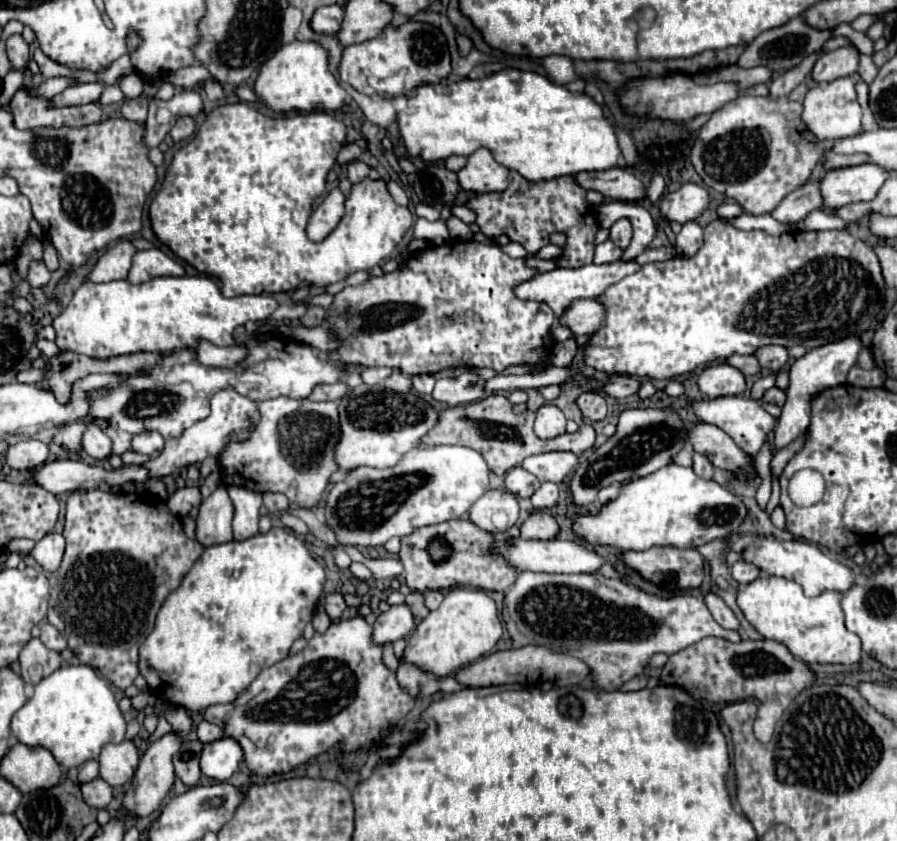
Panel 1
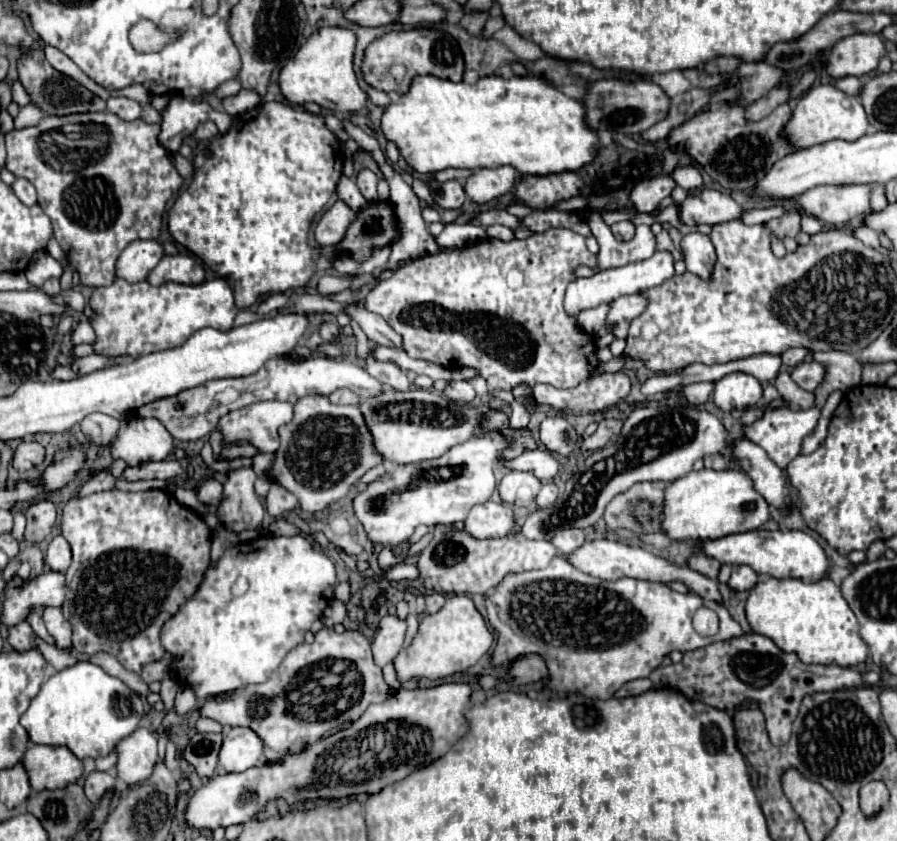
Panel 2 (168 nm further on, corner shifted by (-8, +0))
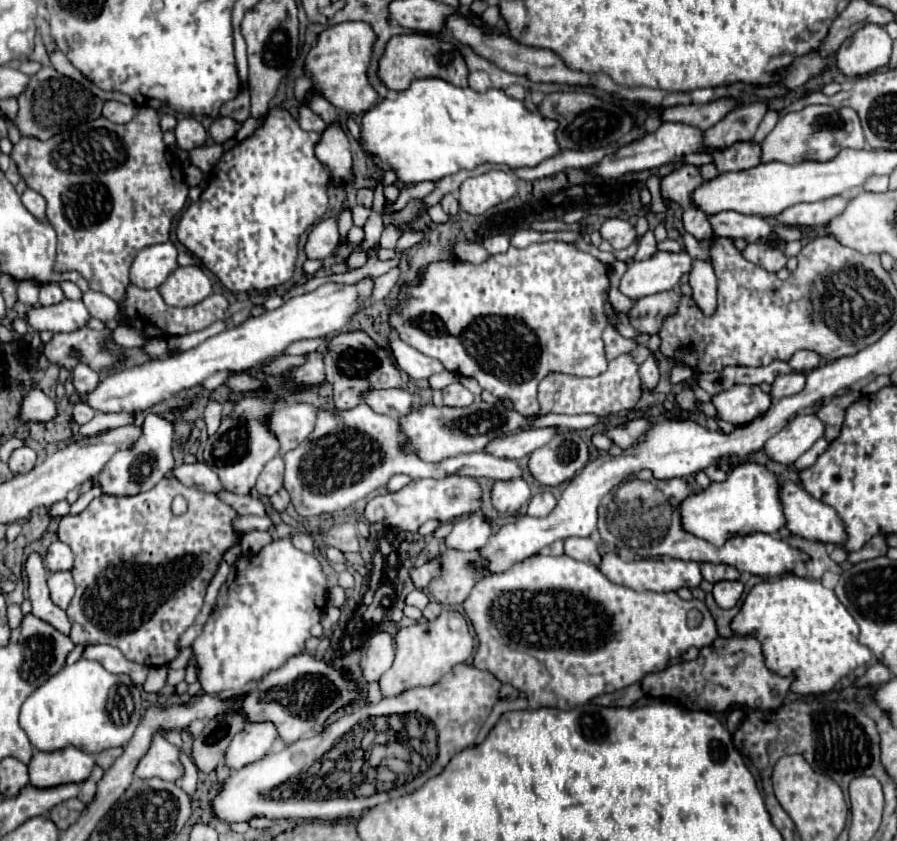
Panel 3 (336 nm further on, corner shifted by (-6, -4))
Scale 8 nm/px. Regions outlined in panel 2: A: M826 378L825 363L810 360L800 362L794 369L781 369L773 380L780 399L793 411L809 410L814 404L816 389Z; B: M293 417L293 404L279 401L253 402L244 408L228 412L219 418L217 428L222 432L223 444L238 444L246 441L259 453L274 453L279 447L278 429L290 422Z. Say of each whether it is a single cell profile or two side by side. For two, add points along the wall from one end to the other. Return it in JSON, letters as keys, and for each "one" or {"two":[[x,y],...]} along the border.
{"A":{"two":[[789,370],[789,375],[793,380],[807,392],[812,393]]},"B":"one"}

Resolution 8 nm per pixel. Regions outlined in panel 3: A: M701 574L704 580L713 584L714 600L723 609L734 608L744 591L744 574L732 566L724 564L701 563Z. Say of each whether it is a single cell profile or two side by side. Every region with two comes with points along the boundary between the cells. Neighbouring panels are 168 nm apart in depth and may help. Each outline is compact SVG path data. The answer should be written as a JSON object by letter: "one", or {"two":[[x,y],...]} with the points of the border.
{"A":{"two":[[743,580],[723,579],[713,584]]}}

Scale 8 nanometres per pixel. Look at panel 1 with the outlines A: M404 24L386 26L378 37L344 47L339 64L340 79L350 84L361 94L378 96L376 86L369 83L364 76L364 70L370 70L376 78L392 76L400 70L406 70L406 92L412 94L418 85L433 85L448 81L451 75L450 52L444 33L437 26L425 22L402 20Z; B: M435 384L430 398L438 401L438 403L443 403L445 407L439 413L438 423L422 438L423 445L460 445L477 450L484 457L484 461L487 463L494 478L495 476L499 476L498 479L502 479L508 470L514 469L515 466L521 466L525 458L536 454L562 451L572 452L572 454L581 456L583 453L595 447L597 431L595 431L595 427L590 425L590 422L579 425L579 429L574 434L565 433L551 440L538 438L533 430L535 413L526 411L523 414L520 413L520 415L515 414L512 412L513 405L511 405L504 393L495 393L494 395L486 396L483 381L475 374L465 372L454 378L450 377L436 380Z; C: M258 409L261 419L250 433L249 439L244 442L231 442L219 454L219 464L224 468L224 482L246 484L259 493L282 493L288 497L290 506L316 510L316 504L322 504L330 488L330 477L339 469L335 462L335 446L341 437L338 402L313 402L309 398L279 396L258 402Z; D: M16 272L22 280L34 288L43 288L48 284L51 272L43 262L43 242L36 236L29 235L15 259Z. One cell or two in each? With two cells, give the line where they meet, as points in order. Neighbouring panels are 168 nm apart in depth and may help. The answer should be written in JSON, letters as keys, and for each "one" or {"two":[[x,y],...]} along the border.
{"A":"one","B":{"two":[[485,396],[476,401],[445,407]]},"C":"one","D":{"two":[[42,261],[35,260],[29,266],[26,275],[27,279]]}}

